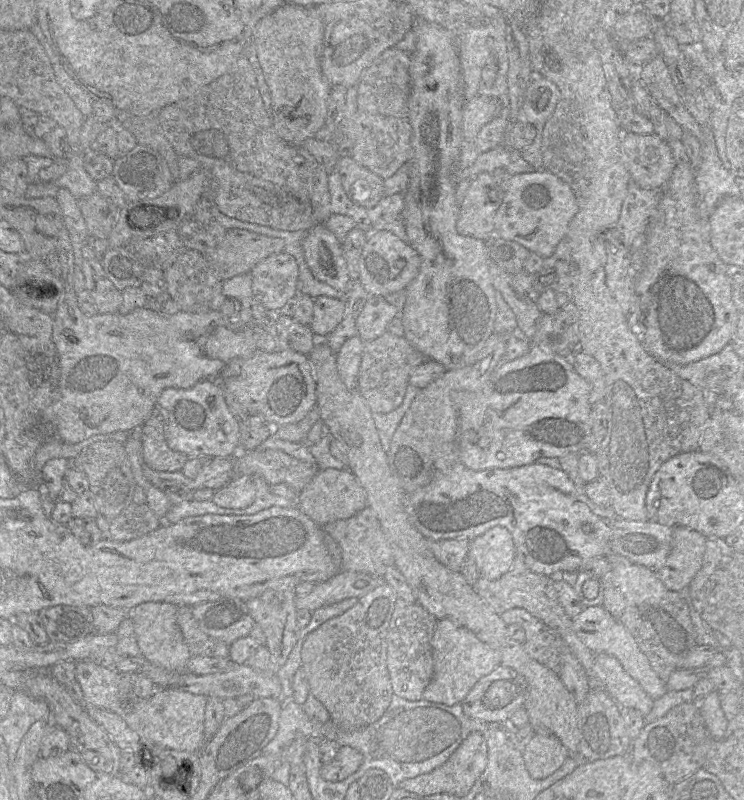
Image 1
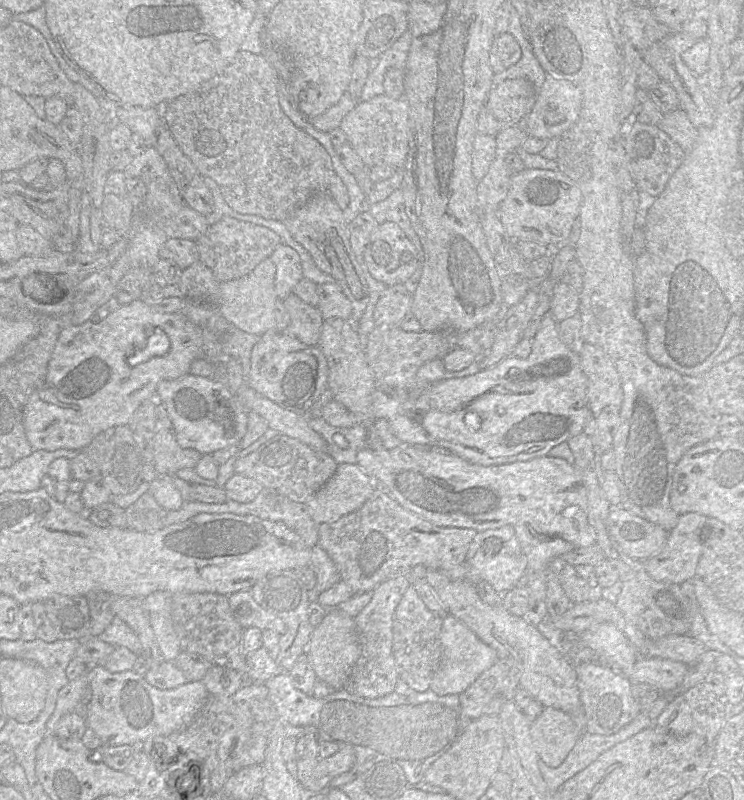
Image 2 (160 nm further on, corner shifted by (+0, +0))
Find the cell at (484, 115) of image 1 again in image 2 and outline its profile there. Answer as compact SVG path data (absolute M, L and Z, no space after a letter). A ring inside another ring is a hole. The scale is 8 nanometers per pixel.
M506 79L491 88L485 107L504 126L513 125L529 114L537 91L527 79Z

